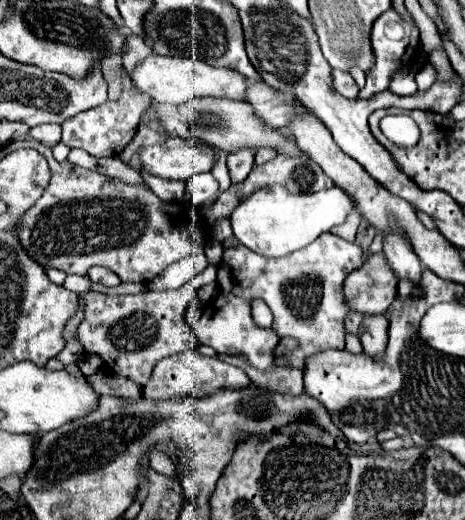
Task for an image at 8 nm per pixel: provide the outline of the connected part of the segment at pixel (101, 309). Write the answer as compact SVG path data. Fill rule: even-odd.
M207 266L191 282L183 284L177 290L145 290L135 296L123 296L123 304L121 298L103 292L79 294L85 316L77 326L77 340L81 342L83 352L99 356L109 366L107 370L111 370L113 374L121 374L125 378L131 378L139 386L145 386L153 372L153 366L159 360L187 348L195 348L199 344L197 336L185 320L185 310L203 284L215 282L215 272L215 266Z

